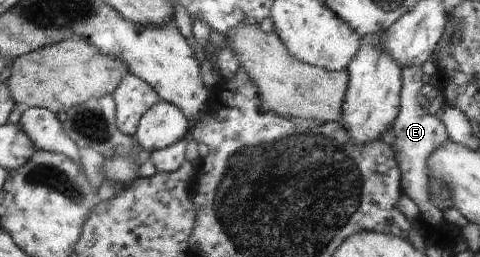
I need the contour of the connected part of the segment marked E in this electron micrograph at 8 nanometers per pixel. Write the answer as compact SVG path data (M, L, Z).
M406 66L402 69L403 88L400 94L399 114L393 123L395 134L395 155L400 172L401 190L417 204L420 219L433 229L441 230L445 221L443 213L437 210L428 199L428 160L429 157L448 141L448 134L443 123L436 115L429 113L421 106L420 92L424 87L421 66Z

